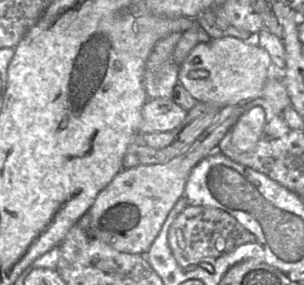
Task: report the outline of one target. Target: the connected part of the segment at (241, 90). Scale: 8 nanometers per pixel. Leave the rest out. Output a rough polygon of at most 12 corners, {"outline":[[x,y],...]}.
{"outline":[[199,42],[178,82],[221,109],[261,96],[272,64],[257,44]]}

